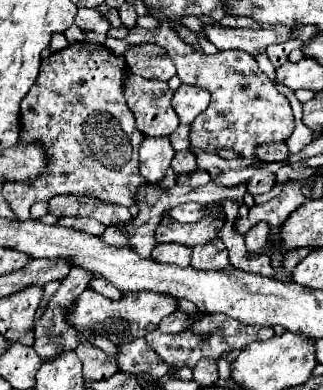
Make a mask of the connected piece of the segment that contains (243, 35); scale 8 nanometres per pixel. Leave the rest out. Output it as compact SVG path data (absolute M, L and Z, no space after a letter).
M205 26L207 38L219 50L243 50L251 56L263 54L267 46L277 42L287 42L291 38L289 26L273 26L267 30L247 30L247 28L225 28L225 26Z

